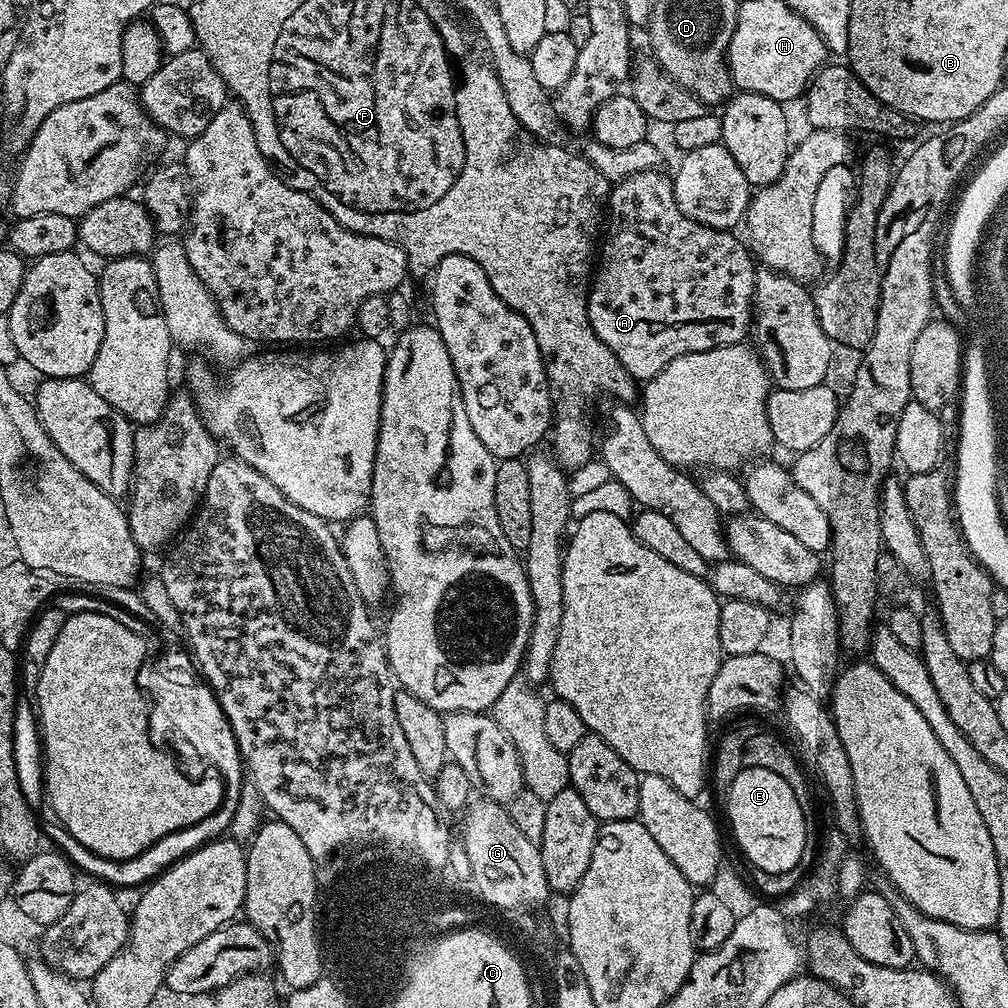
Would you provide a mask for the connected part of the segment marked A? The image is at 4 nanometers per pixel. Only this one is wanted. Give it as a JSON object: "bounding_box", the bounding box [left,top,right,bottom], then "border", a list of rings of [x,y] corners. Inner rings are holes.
{"bounding_box":[588,168,757,382],"border":[[[655,168],[642,169],[640,172],[632,173],[628,177],[623,177],[611,185],[608,193],[608,203],[606,205],[606,231],[602,236],[604,249],[599,249],[598,263],[594,268],[594,275],[590,280],[590,291],[588,294],[588,313],[590,322],[594,326],[594,334],[614,350],[618,362],[629,372],[633,380],[637,382],[647,382],[654,379],[664,367],[674,358],[682,358],[682,354],[691,352],[705,352],[711,348],[721,348],[727,344],[739,344],[745,339],[744,335],[749,335],[754,324],[754,309],[752,299],[754,298],[754,282],[756,281],[757,261],[751,251],[746,247],[745,241],[735,236],[736,232],[725,230],[720,226],[712,227],[692,220],[679,209],[678,202],[675,201],[675,190],[673,188],[673,177],[663,176],[662,171]]]}

